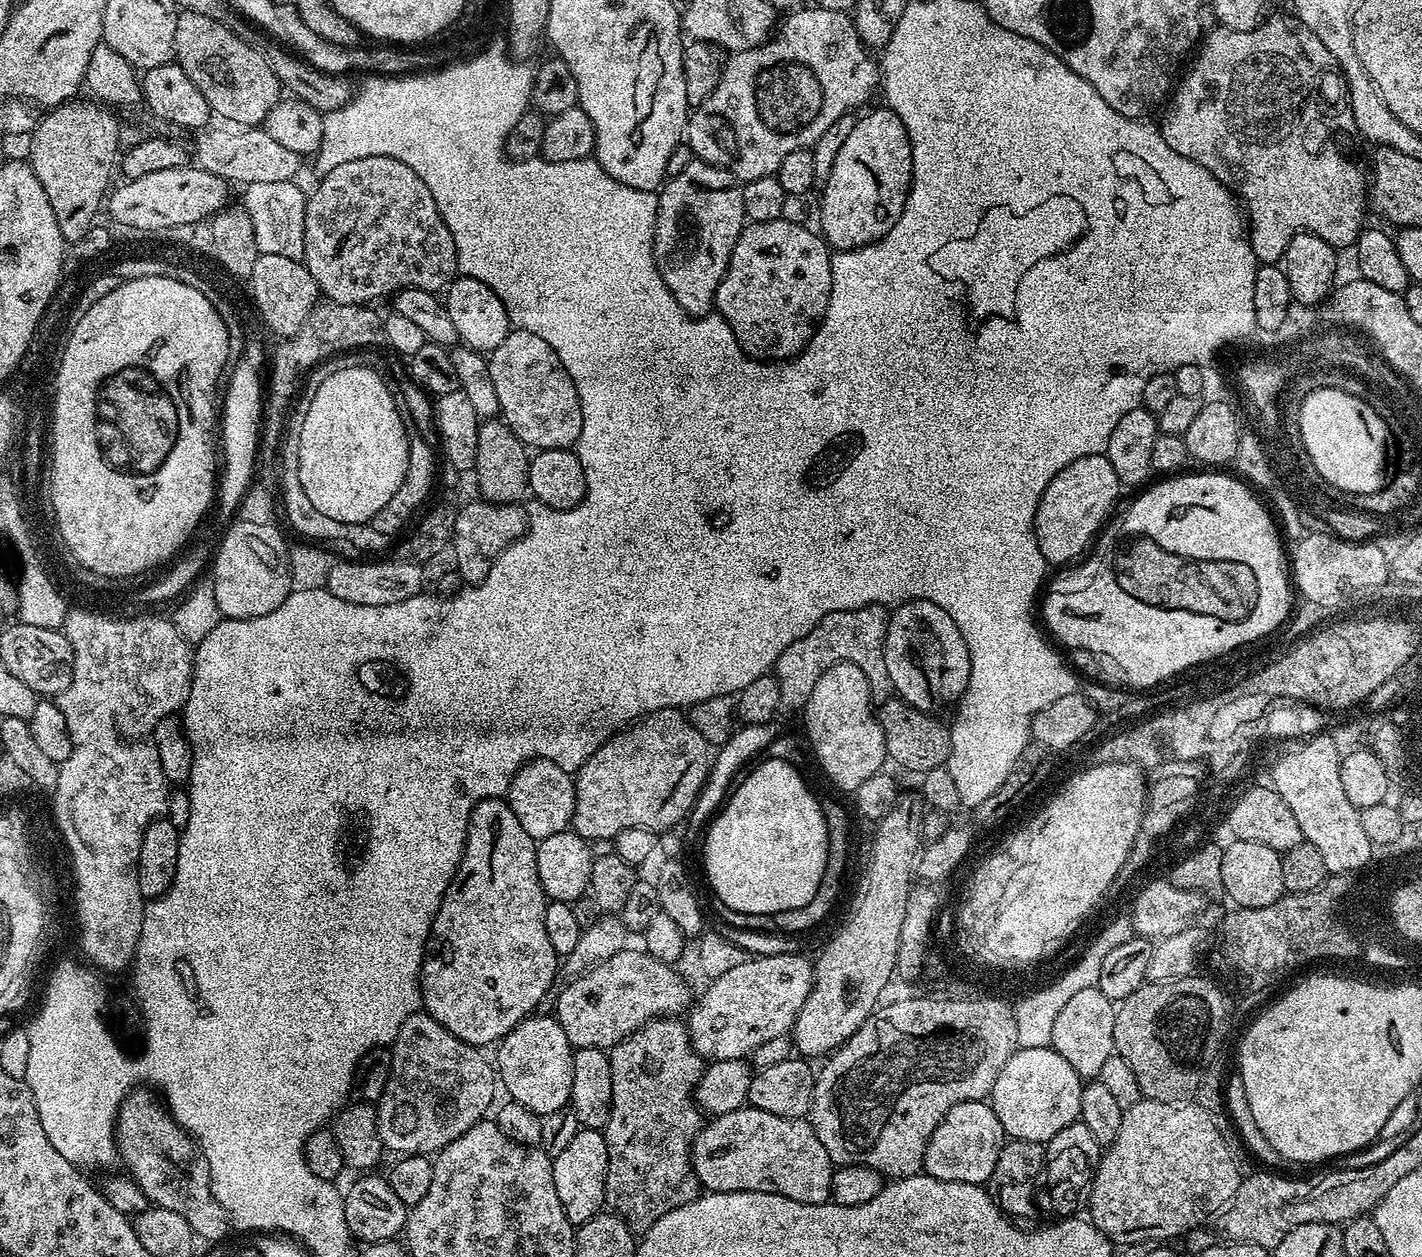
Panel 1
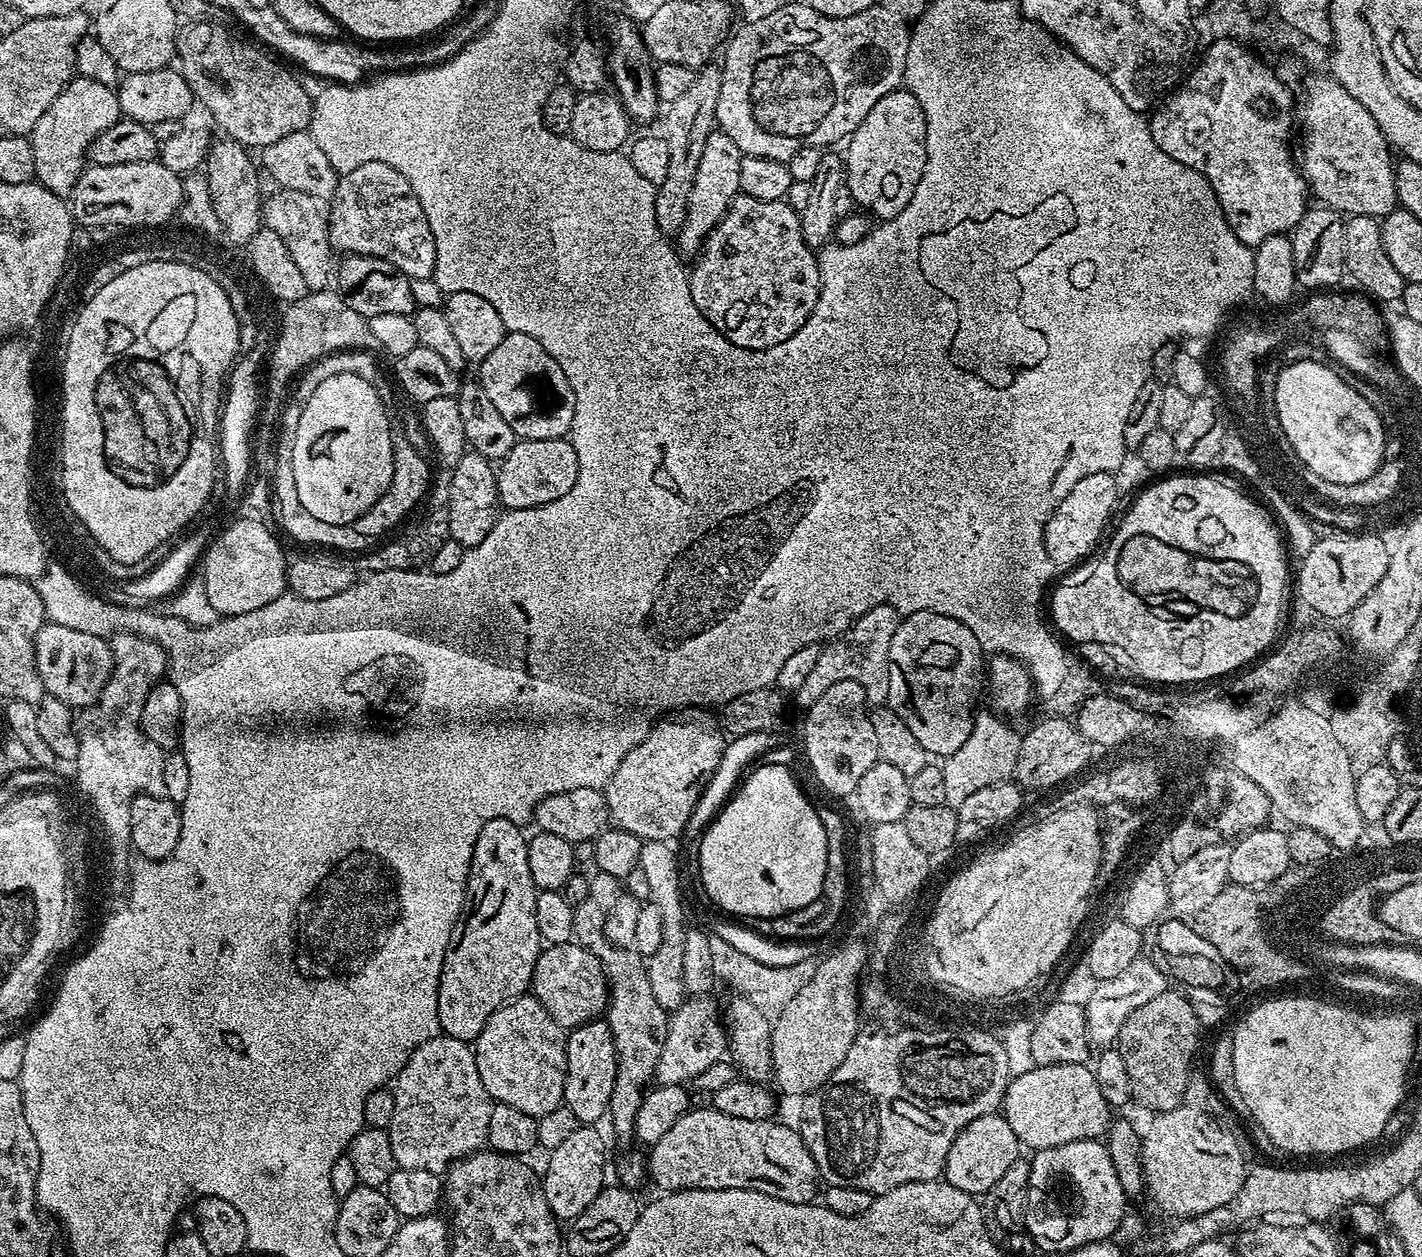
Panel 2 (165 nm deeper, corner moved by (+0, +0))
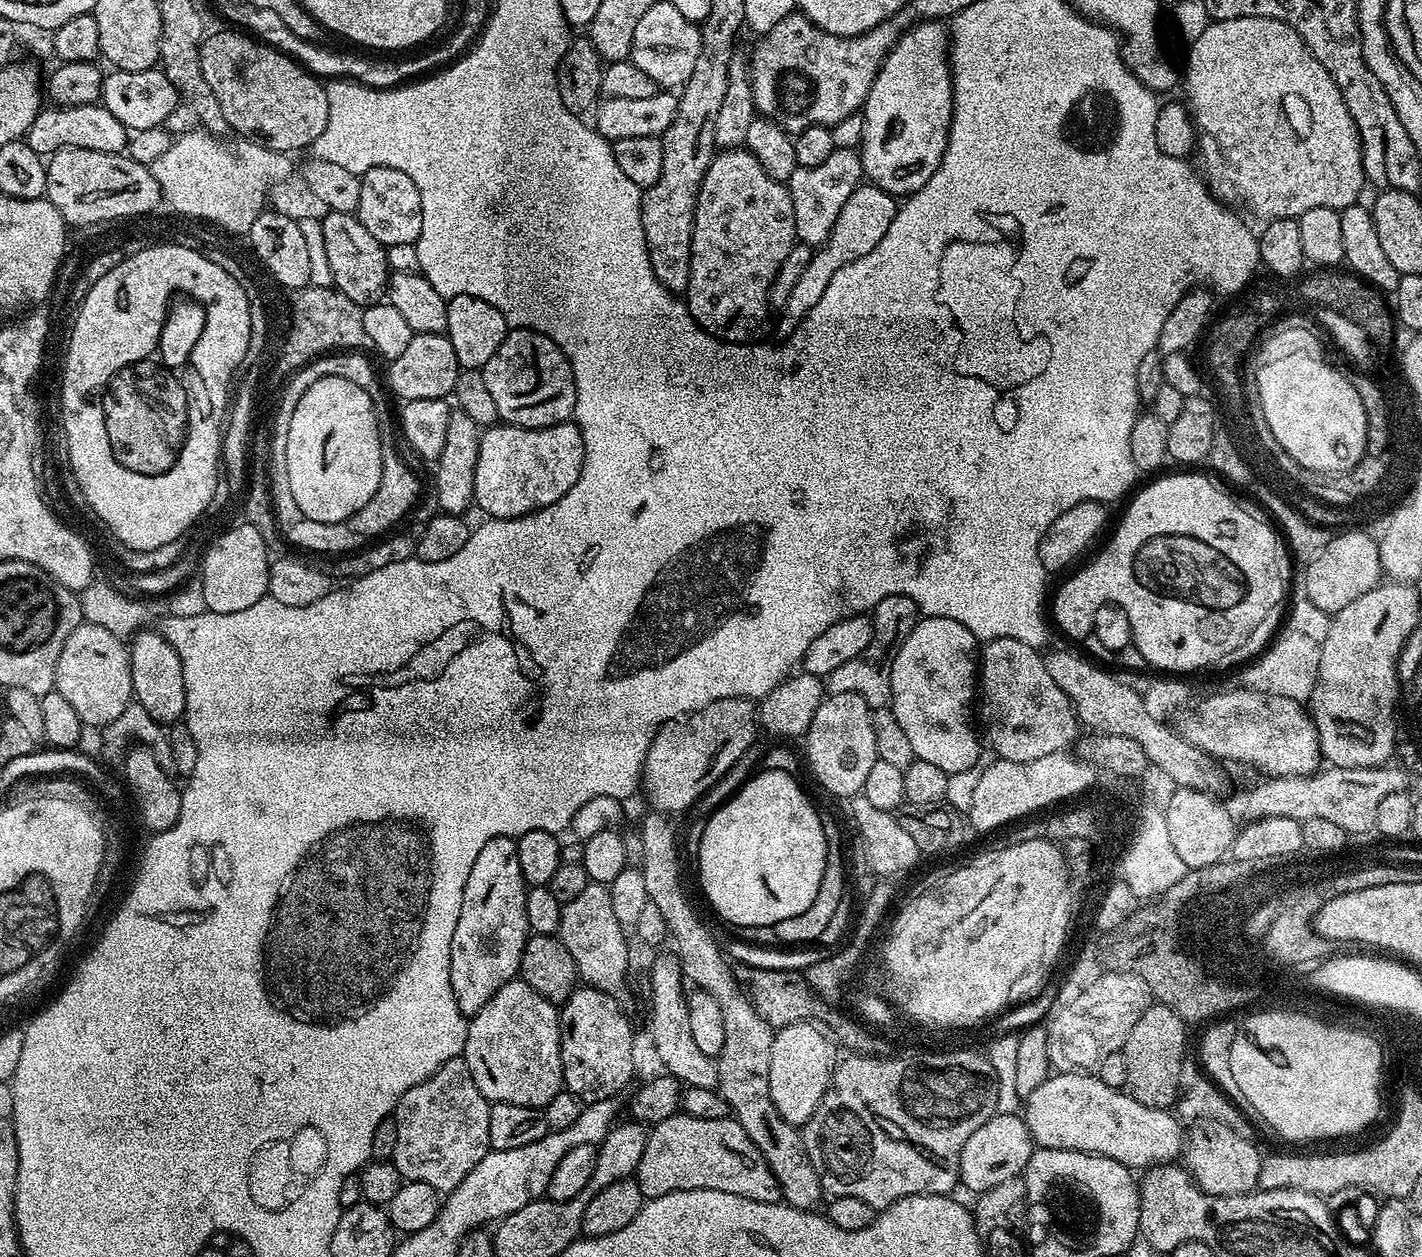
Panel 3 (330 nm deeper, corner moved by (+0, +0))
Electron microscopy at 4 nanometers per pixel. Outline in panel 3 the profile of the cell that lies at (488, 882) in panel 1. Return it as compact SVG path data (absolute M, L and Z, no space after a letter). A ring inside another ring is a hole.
M511 836L490 838L482 850L478 850L478 858L474 858L474 866L470 866L470 874L466 878L466 886L462 894L462 910L458 910L458 926L454 926L454 938L450 942L450 990L454 992L454 1002L458 1002L458 1010L469 1018L475 1016L502 986L517 979L522 962L522 950L526 946L530 929L526 922L526 894L528 888L522 878L522 866L518 866L518 850L516 840Z

